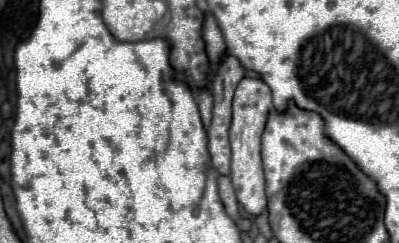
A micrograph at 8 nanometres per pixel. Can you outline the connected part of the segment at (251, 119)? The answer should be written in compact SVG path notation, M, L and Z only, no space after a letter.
M243 77L233 95L233 119L231 119L231 129L229 129L231 181L237 193L237 201L251 215L259 215L267 205L265 175L263 175L263 163L261 163L261 135L265 129L269 109L271 109L269 85L259 79Z

